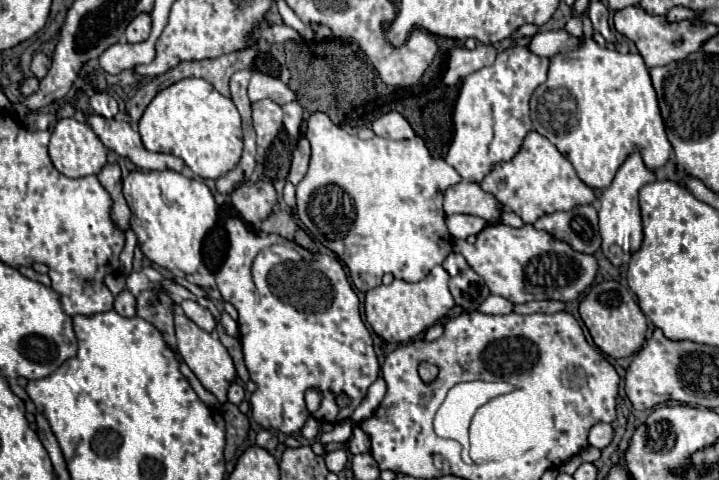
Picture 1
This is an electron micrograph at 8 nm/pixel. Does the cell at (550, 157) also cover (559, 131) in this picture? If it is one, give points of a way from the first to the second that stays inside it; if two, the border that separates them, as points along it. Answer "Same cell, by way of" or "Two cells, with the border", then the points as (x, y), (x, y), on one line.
Two cells, with the border (533, 131), (550, 140), (572, 163), (578, 178), (593, 189)

